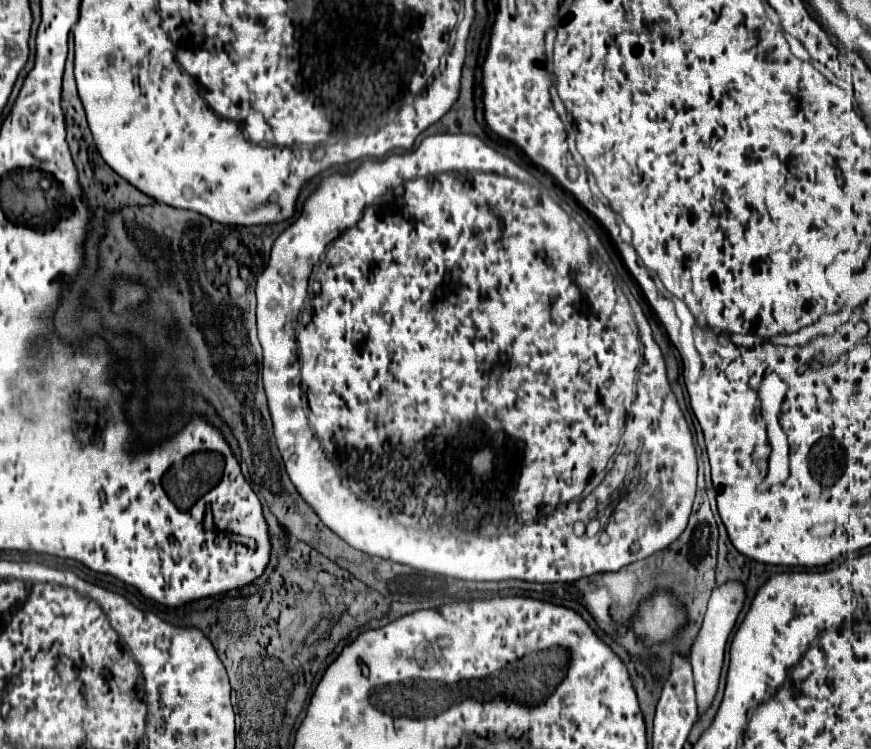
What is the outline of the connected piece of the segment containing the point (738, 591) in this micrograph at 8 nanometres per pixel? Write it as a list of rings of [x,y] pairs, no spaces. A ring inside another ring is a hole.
[[[727,581],[723,585],[717,585],[713,589],[713,595],[709,599],[709,607],[703,619],[703,627],[699,631],[699,637],[691,649],[691,667],[693,667],[693,677],[695,677],[695,693],[697,693],[697,709],[699,717],[711,707],[717,687],[719,687],[719,677],[723,669],[723,659],[725,659],[725,645],[727,639],[735,627],[735,621],[743,609],[745,603],[745,585],[741,581]]]

